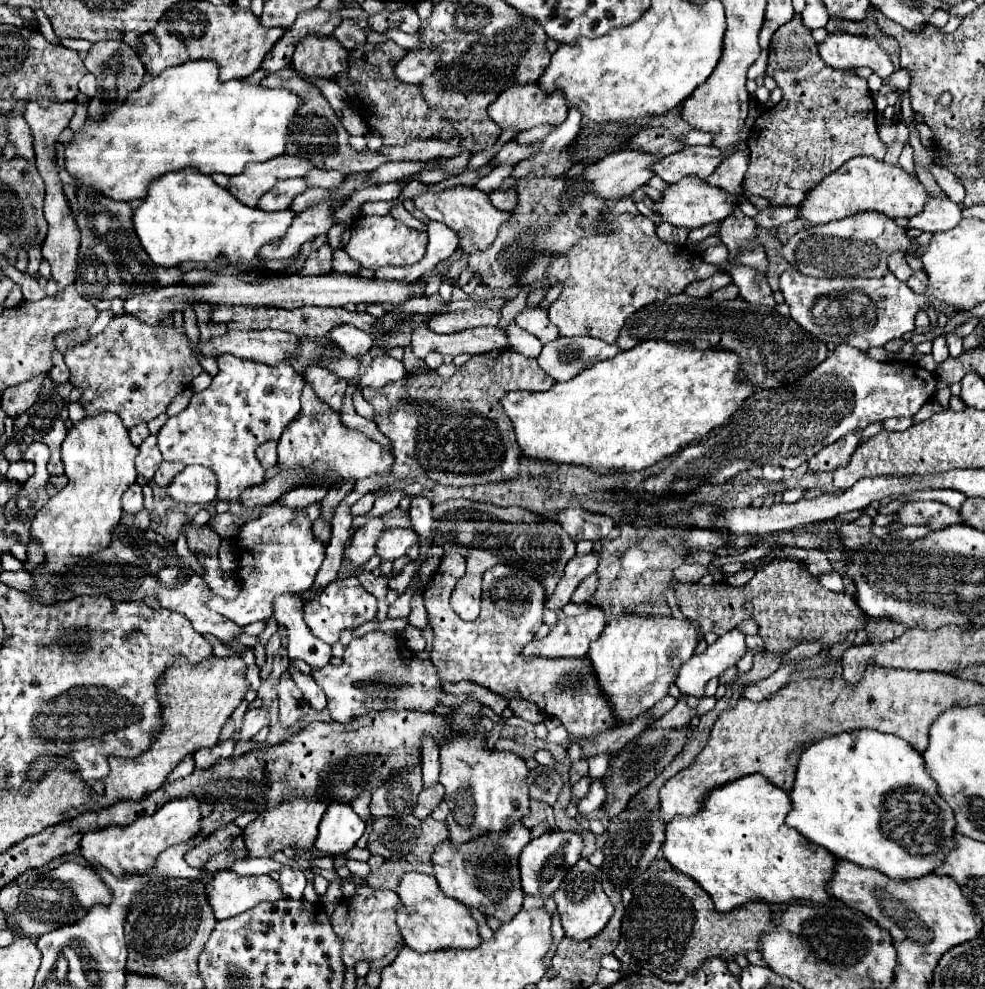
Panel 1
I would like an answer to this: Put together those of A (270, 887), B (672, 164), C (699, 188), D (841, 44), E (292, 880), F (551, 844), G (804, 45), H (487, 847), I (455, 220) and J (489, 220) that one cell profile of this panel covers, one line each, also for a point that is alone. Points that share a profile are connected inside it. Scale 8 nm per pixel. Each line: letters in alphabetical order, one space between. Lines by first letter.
A
B
C
D
E
F
G
H
I J

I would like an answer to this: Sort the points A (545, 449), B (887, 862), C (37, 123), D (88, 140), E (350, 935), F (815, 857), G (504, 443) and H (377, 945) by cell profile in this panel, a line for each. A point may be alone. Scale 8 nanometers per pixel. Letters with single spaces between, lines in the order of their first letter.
A
B
C
D
E H
F
G

